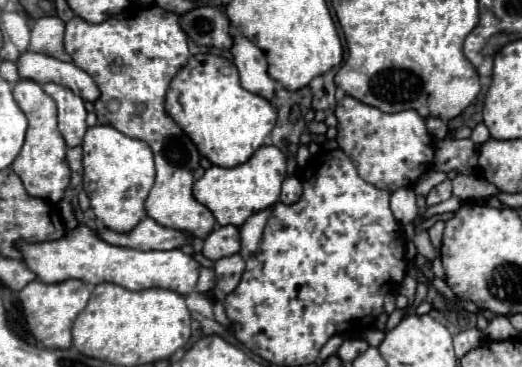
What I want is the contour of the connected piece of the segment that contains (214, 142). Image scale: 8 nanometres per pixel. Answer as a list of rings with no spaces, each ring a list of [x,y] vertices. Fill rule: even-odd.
[[[196,55],[188,59],[170,83],[166,111],[190,135],[200,155],[218,167],[246,163],[264,145],[278,117],[268,99],[242,89],[234,63],[218,55]]]

